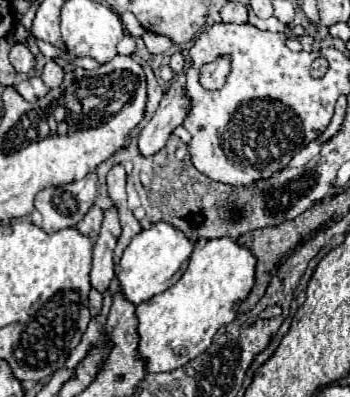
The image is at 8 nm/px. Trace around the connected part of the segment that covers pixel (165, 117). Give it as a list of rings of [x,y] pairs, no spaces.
[[[180,74],[176,82],[170,84],[168,92],[164,94],[154,118],[146,124],[146,128],[140,132],[140,152],[144,156],[158,152],[160,148],[164,148],[168,136],[184,124],[186,116],[188,116],[188,108],[192,106],[192,102],[188,100],[186,92],[184,92],[184,80],[186,74]]]

